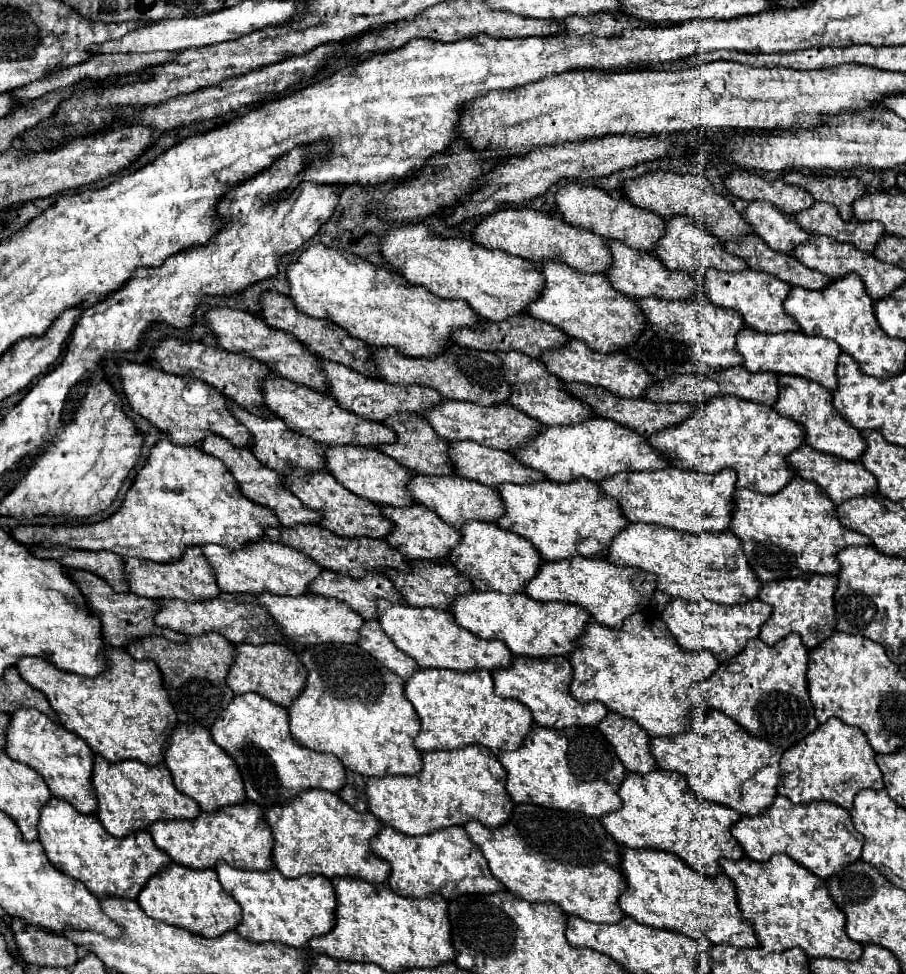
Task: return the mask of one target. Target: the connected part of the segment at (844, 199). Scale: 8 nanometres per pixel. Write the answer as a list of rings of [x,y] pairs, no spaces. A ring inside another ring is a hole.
[[[790,170],[784,180],[788,184],[798,184],[806,188],[816,202],[828,202],[834,204],[840,210],[840,216],[844,220],[852,220],[852,204],[858,200],[860,194],[866,194],[866,184],[858,180],[856,176],[840,178],[840,176],[822,176],[822,182],[816,176],[806,176],[798,170]]]

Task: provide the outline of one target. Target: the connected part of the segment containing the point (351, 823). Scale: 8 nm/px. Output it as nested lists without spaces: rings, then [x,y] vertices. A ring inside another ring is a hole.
[[[304,790],[290,804],[266,808],[264,814],[276,842],[274,864],[286,878],[320,874],[326,878],[360,878],[372,886],[386,884],[390,864],[370,848],[370,840],[382,828],[382,822],[372,812],[358,814],[334,792]]]

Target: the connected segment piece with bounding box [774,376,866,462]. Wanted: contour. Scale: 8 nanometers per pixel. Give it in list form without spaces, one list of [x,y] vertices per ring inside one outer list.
[[[780,376],[778,384],[780,384],[780,396],[778,396],[778,402],[774,404],[774,410],[782,416],[794,418],[798,424],[804,426],[808,446],[812,446],[820,452],[850,460],[850,462],[856,462],[862,456],[862,450],[866,450],[866,440],[862,438],[858,428],[852,428],[838,414],[838,410],[834,410],[830,390],[826,390],[824,386],[818,386],[816,382],[810,382],[806,378],[798,378],[798,376]]]

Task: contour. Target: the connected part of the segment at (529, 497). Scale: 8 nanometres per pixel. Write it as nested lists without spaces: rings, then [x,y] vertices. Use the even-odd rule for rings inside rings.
[[[548,480],[534,484],[502,484],[498,492],[506,508],[498,526],[530,540],[546,562],[570,560],[576,554],[606,558],[610,542],[630,524],[618,508],[618,500],[606,496],[600,484],[592,480],[574,480],[568,484]],[[591,542],[597,542],[592,550]]]

